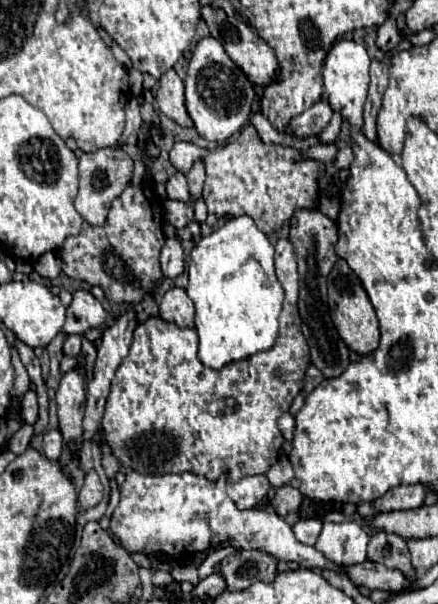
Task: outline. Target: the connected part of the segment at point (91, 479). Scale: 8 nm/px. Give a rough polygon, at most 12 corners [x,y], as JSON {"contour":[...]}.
{"contour":[[94,470],[86,474],[78,494],[82,508],[96,506],[102,500],[102,484]]}

